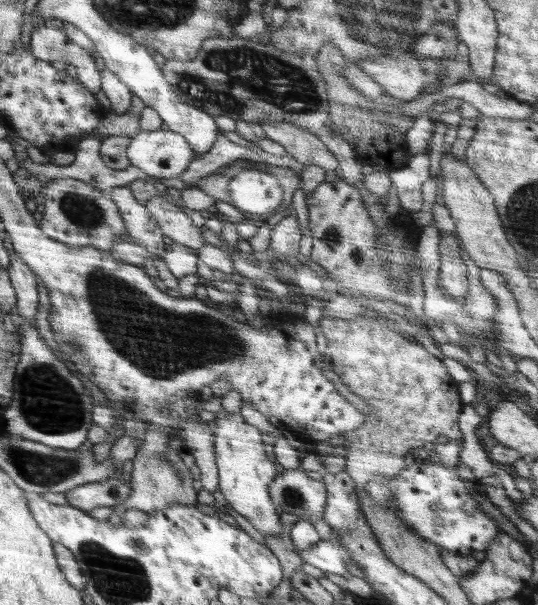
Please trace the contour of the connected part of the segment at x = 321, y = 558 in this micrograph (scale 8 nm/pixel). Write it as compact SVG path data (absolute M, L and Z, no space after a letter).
M334 530L332 536L330 541L320 540L303 549L295 546L295 551L304 564L311 564L320 570L339 574L347 579L351 578L352 575L346 567L346 560L355 564L355 558L341 541L340 532Z

